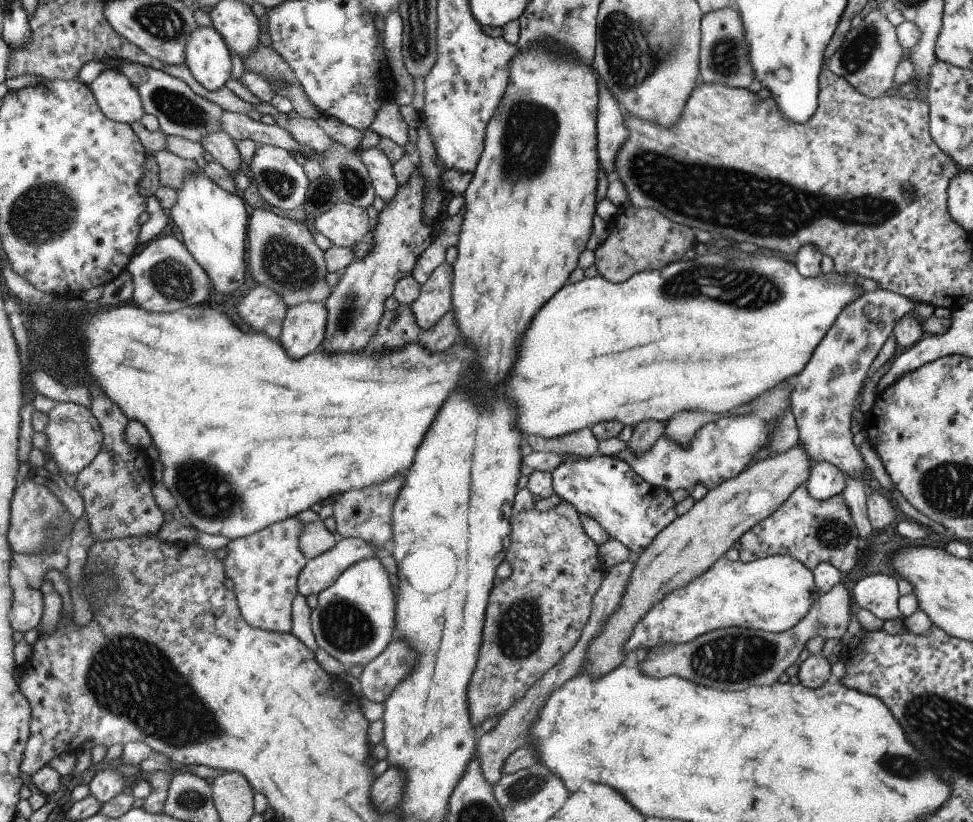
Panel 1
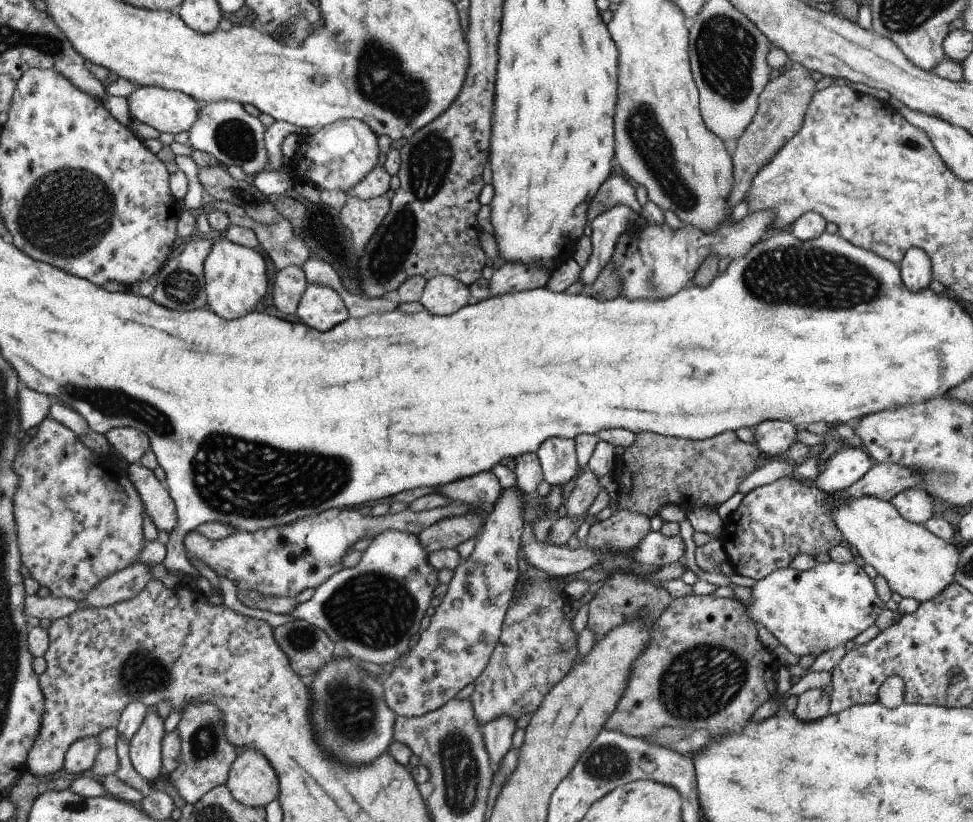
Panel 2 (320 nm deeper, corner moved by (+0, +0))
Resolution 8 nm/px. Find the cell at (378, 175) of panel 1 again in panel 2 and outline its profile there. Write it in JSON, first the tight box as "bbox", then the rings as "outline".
{"bbox":[287,118,380,192],"outline":[[[350,118],[332,122],[314,134],[301,136],[300,148],[292,163],[287,165],[288,171],[295,182],[312,182],[318,190],[348,192],[376,167],[380,158],[376,136],[362,120]]]}

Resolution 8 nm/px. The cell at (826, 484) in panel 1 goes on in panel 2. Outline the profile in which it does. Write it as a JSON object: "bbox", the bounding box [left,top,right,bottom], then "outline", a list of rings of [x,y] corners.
{"bbox":[815,446,873,495],"outline":[[[844,446],[829,457],[824,457],[815,485],[824,493],[833,495],[852,487],[873,464],[866,450]]]}

